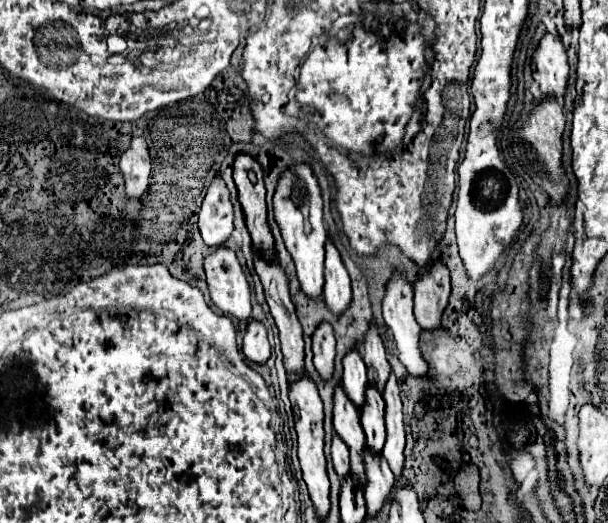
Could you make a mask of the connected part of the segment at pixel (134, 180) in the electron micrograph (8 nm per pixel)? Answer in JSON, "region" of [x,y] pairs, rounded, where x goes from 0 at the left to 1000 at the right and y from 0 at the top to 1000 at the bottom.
{"region":[[[222,262],[215,270],[215,281],[199,296],[196,319],[206,342],[209,380],[229,380],[245,358],[248,331],[248,300],[242,289],[242,273],[232,262]]]}

